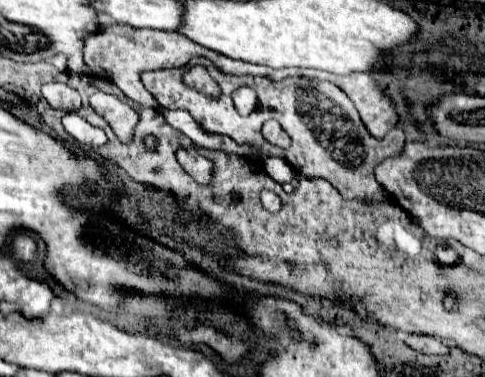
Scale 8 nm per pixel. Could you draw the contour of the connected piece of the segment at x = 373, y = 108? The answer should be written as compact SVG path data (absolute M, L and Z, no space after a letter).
M370 74L330 76L330 80L344 94L348 94L348 98L354 102L356 110L360 112L362 122L366 124L368 132L374 138L379 140L384 138L386 132L390 132L396 126L398 114Z

